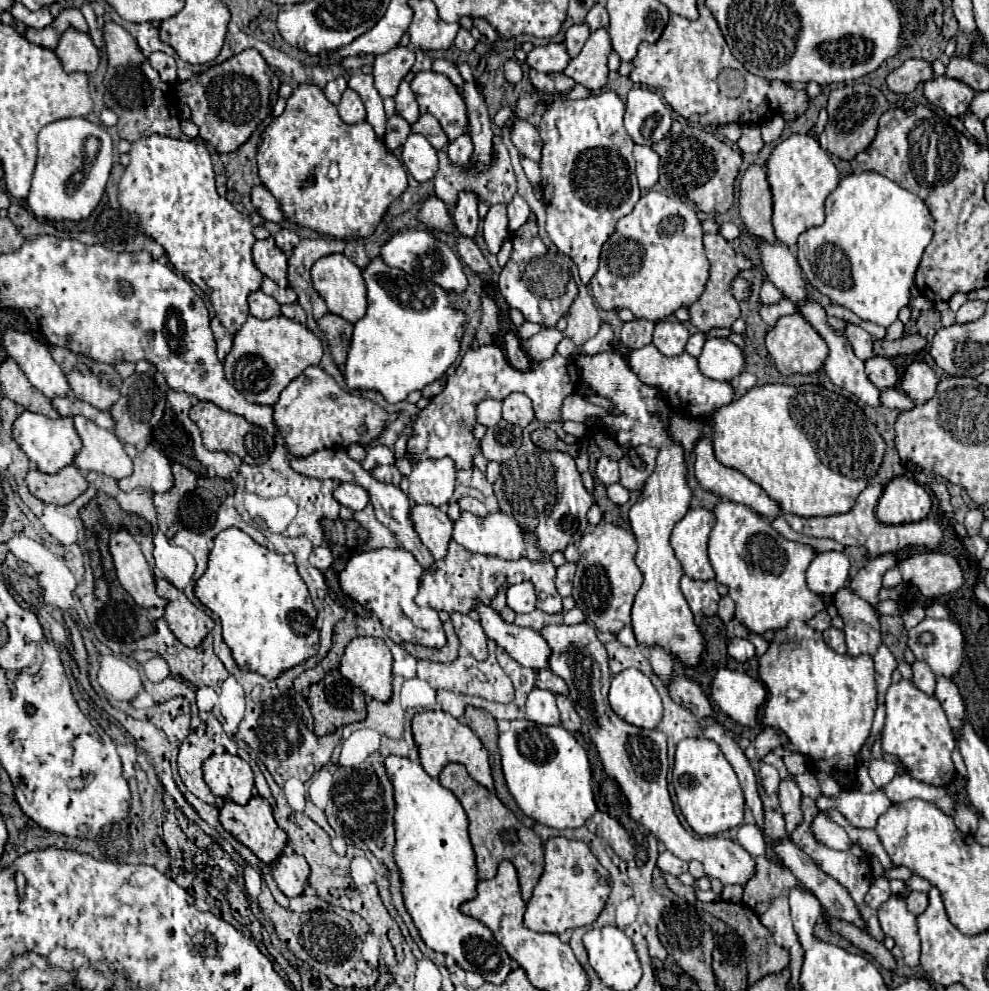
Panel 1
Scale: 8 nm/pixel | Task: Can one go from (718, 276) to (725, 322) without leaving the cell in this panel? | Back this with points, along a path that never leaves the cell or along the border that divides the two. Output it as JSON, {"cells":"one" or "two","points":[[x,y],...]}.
{"cells":"one","points":[[714,312]]}

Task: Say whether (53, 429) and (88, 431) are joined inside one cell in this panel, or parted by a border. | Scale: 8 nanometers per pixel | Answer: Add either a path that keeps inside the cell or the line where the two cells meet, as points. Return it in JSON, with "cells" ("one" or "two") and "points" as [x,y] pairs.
{"cells":"two","points":[[73,464],[73,458],[75,458],[75,454],[79,452],[80,447],[82,446],[79,434],[77,434],[77,430],[75,430],[74,418]]}

